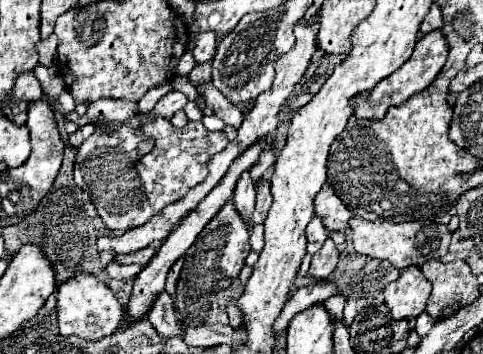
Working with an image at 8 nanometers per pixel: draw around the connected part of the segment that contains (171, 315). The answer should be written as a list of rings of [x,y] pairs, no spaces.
[[[159,294],[157,296],[157,302],[153,304],[153,310],[149,312],[147,320],[157,328],[157,332],[165,338],[169,336],[181,336],[183,330],[181,330],[181,322],[177,320],[175,316],[175,308],[173,308],[173,302],[169,298],[169,294]]]

